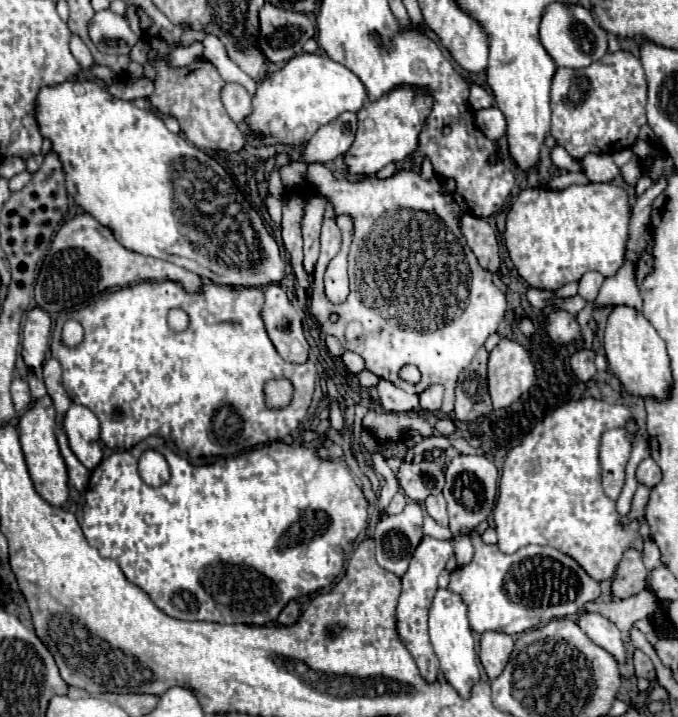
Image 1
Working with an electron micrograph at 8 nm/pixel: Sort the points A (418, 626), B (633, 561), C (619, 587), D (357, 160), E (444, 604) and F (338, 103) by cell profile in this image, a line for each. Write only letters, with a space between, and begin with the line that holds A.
A
B C
D
E
F

